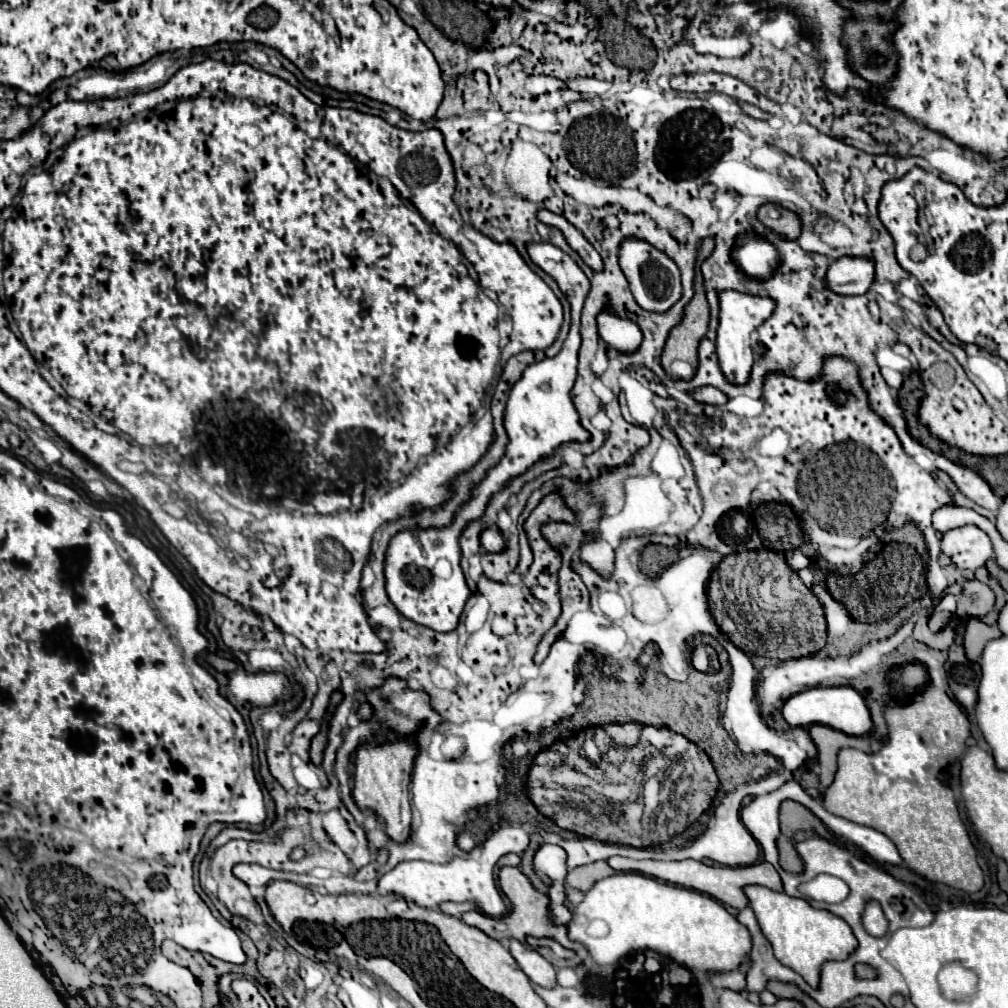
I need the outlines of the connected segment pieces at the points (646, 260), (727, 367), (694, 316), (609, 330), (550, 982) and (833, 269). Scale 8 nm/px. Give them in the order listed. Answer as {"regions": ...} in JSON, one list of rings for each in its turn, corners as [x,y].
{"regions":[[[[624,238],[624,242],[620,244],[618,258],[620,258],[622,272],[630,282],[630,290],[632,290],[636,302],[644,310],[666,312],[680,298],[682,286],[680,286],[678,266],[662,250],[656,250],[652,244],[644,242],[640,238]]],[[[722,290],[718,292],[718,302],[720,302],[720,314],[718,314],[718,338],[716,338],[716,352],[720,360],[720,368],[724,376],[730,382],[744,384],[748,380],[752,362],[754,362],[754,352],[752,352],[752,332],[766,320],[770,318],[774,310],[774,302],[770,298],[760,298],[760,296],[750,296],[734,290]]],[[[696,292],[692,302],[688,302],[688,306],[684,308],[682,322],[672,328],[666,340],[664,354],[662,354],[662,366],[668,374],[670,374],[670,364],[674,360],[684,360],[692,368],[696,368],[698,364],[696,352],[698,352],[700,338],[708,330],[708,320],[710,320],[710,310],[708,310],[706,296]]],[[[606,306],[598,314],[598,334],[606,346],[618,352],[634,352],[642,342],[642,330],[630,318],[620,318]]],[[[514,938],[508,940],[508,950],[514,956],[514,960],[518,962],[520,970],[530,978],[530,982],[544,986],[544,988],[556,986],[556,968],[542,954],[538,954],[532,948],[522,946]]],[[[844,256],[834,260],[828,268],[826,282],[838,294],[866,294],[874,282],[872,258]]]]}

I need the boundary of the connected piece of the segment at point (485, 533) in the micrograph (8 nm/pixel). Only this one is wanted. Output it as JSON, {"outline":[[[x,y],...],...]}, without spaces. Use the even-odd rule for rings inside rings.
{"outline":[[[484,528],[480,532],[480,544],[488,552],[500,552],[504,548],[504,538],[502,538],[500,530],[496,530],[496,528]]]}

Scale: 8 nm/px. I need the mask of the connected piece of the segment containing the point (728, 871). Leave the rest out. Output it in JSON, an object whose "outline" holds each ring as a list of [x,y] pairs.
{"outline":[[[612,856],[608,858],[608,864],[616,870],[616,872],[642,872],[644,876],[650,878],[658,878],[662,882],[668,884],[678,884],[684,888],[692,888],[698,892],[704,892],[712,898],[716,898],[722,904],[728,904],[732,908],[746,908],[748,906],[748,898],[744,896],[742,888],[746,884],[760,884],[772,890],[782,890],[782,882],[778,872],[774,870],[772,864],[768,862],[756,862],[756,864],[748,864],[748,866],[708,866],[704,862],[698,860],[676,860],[676,862],[660,862],[660,860],[632,860],[632,858],[622,858],[622,856]]]}

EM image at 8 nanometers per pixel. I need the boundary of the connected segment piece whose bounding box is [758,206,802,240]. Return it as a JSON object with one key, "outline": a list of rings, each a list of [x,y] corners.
{"outline":[[[762,206],[762,208],[758,210],[758,218],[760,218],[768,228],[772,228],[774,232],[784,234],[784,236],[790,238],[790,240],[798,240],[800,234],[802,234],[802,226],[800,226],[798,214],[792,212],[792,210],[788,210],[788,208],[782,208],[782,210],[780,210],[782,216],[780,216],[778,220],[772,220],[772,218],[768,218],[768,208],[770,208],[770,206]]]}

